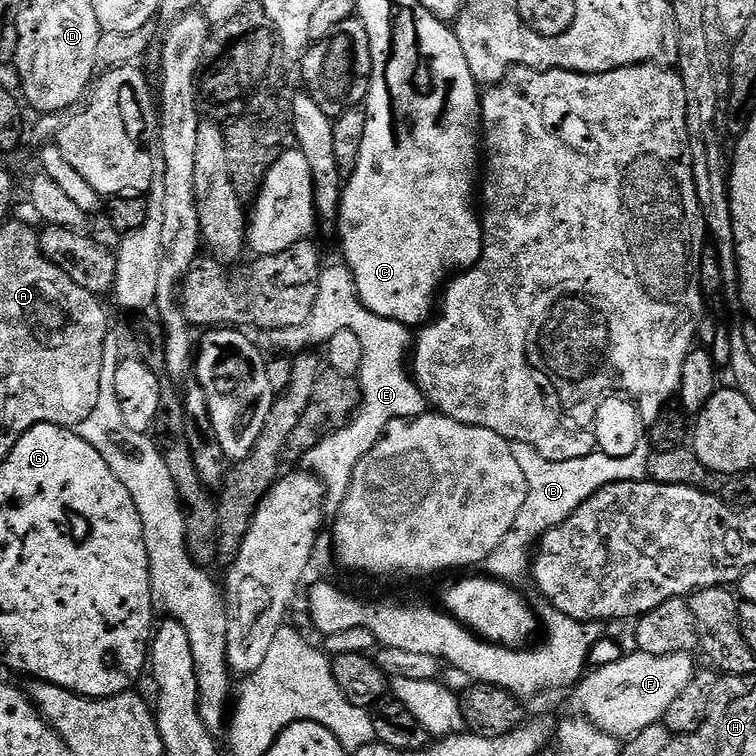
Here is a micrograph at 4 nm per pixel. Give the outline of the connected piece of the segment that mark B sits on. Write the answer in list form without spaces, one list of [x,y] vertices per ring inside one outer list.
[[[641,442],[626,458],[610,458],[599,450],[591,452],[586,458],[574,458],[566,462],[554,462],[542,458],[532,448],[521,447],[516,452],[518,466],[522,466],[522,474],[526,474],[528,493],[526,502],[506,538],[490,554],[486,561],[486,572],[489,577],[502,580],[505,584],[519,585],[523,576],[530,572],[530,553],[534,545],[551,528],[566,522],[582,502],[586,502],[598,490],[611,484],[627,480],[643,480],[648,475],[648,457],[650,448]]]

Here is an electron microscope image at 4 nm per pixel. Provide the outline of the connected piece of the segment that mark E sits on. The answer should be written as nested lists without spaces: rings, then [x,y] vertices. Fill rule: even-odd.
[[[345,264],[323,267],[319,276],[319,296],[316,312],[299,334],[287,333],[272,335],[265,340],[270,347],[288,350],[298,354],[307,348],[325,345],[340,331],[354,334],[362,348],[361,366],[358,373],[361,388],[361,402],[355,415],[344,428],[329,431],[304,456],[303,464],[307,471],[317,476],[324,484],[325,509],[329,513],[339,511],[349,490],[353,472],[362,460],[378,443],[394,420],[415,419],[427,413],[428,403],[424,392],[415,384],[410,375],[407,358],[412,342],[412,334],[407,325],[382,318],[374,314],[356,294],[352,271]]]

